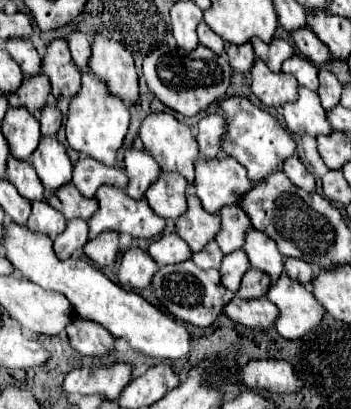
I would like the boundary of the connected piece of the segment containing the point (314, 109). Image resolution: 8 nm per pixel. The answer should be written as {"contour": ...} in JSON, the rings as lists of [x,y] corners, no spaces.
{"contour":[[[299,87],[299,99],[295,103],[283,105],[283,117],[287,121],[287,129],[297,135],[317,137],[333,131],[325,117],[325,109],[319,103],[319,95],[305,87]]]}

